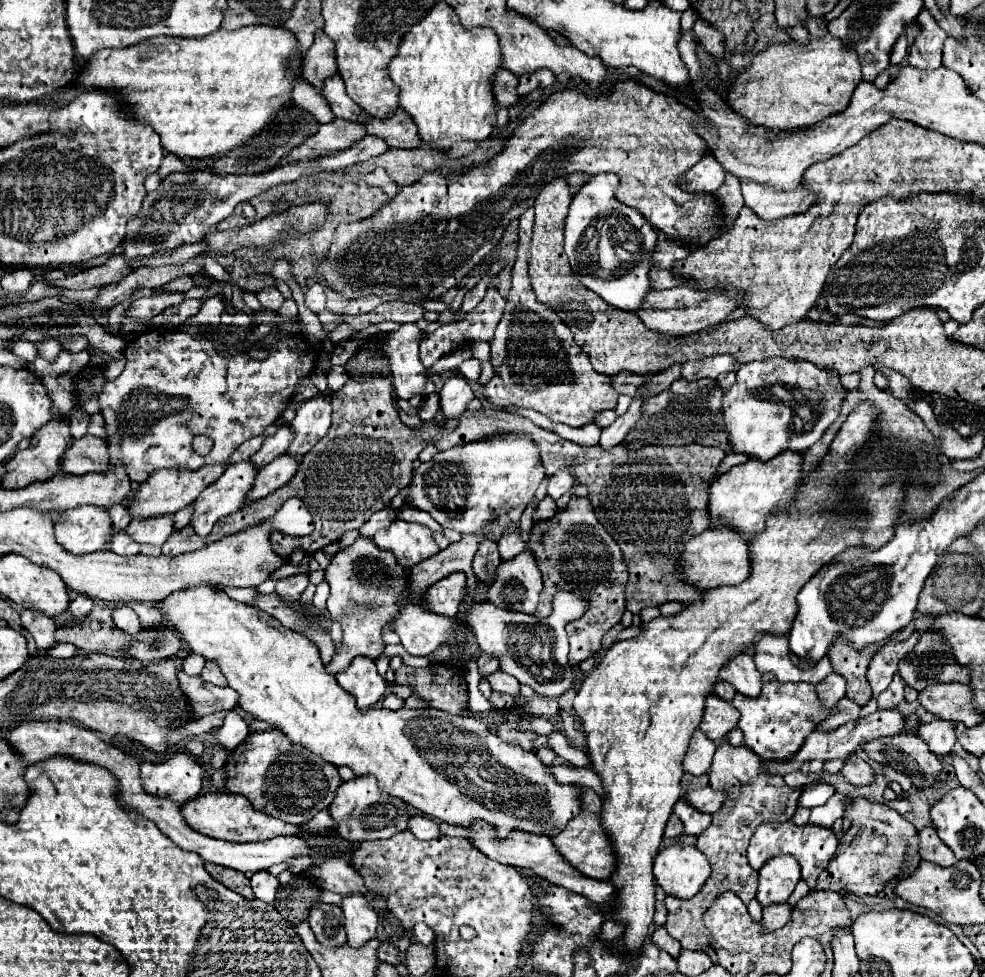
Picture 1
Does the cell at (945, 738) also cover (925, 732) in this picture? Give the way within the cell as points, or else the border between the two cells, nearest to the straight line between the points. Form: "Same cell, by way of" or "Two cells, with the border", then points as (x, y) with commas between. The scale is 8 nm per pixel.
Same cell, by way of (947, 732)

